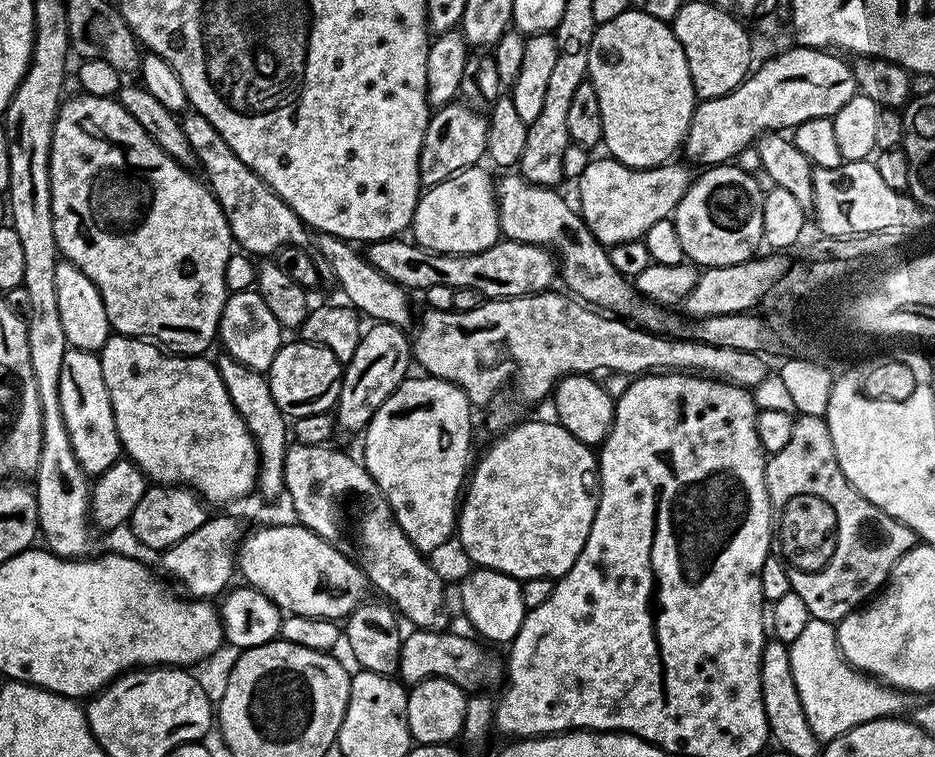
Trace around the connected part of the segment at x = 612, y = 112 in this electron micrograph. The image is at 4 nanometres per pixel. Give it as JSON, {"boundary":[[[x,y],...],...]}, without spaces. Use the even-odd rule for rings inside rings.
{"boundary":[[[629,10],[618,14],[618,18],[599,25],[594,38],[590,42],[587,83],[592,84],[594,86],[594,94],[598,94],[598,110],[602,110],[602,130],[604,131],[602,144],[603,147],[608,147],[607,155],[611,159],[622,162],[631,168],[656,168],[659,164],[669,163],[675,157],[672,155],[681,151],[684,140],[688,137],[688,127],[692,121],[698,97],[690,78],[690,66],[686,66],[686,54],[682,54],[682,46],[678,42],[678,38],[673,34],[671,27],[665,21],[658,18],[650,18],[650,14]]]}

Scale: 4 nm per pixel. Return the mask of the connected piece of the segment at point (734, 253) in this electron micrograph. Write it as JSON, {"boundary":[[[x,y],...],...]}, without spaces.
{"boundary":[[[735,163],[717,164],[703,169],[700,177],[688,185],[682,202],[678,202],[674,213],[674,223],[678,230],[678,242],[682,242],[685,257],[691,263],[705,268],[734,266],[753,259],[756,247],[761,247],[764,231],[762,230],[762,206],[765,189],[760,188],[757,177],[750,172],[737,168]]]}

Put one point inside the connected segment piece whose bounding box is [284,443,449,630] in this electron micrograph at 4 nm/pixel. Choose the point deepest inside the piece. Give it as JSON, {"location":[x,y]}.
{"location":[333,495]}

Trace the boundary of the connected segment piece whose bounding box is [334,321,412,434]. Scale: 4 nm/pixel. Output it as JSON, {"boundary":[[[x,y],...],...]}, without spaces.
{"boundary":[[[375,321],[372,330],[361,337],[354,357],[343,367],[344,376],[340,382],[339,398],[334,409],[337,427],[356,434],[365,430],[378,406],[407,379],[410,366],[412,367],[411,339],[405,329],[392,323]]]}

